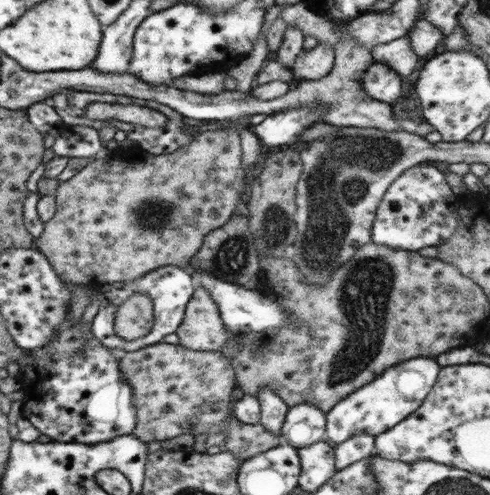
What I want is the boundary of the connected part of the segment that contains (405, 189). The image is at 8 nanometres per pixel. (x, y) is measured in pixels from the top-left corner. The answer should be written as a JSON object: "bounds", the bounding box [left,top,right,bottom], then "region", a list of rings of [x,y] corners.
{"bounds":[371,164,459,251],"region":[[[429,164],[408,168],[385,192],[372,224],[371,241],[400,251],[438,247],[458,231],[459,200],[448,186],[444,171]]]}

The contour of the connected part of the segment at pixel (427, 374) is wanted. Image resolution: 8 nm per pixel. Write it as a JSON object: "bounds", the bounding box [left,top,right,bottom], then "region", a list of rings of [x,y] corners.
{"bounds":[326,356,440,444],"region":[[[420,356],[387,368],[372,382],[348,394],[326,413],[326,439],[338,444],[358,433],[376,436],[396,426],[424,402],[436,384],[440,369],[435,358]]]}

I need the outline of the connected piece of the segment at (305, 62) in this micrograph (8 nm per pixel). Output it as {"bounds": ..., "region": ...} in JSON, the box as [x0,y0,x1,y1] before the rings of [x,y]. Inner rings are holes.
{"bounds":[290,43,335,81],"region":[[[318,43],[312,50],[300,53],[290,69],[301,80],[315,81],[332,70],[334,61],[335,50],[328,44]]]}

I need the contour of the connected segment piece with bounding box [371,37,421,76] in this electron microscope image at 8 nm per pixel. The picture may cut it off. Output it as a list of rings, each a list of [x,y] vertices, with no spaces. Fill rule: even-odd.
[[[405,37],[386,44],[374,45],[371,54],[373,60],[384,61],[402,76],[414,74],[421,65],[420,58],[414,54],[414,50],[410,48],[409,40]]]

